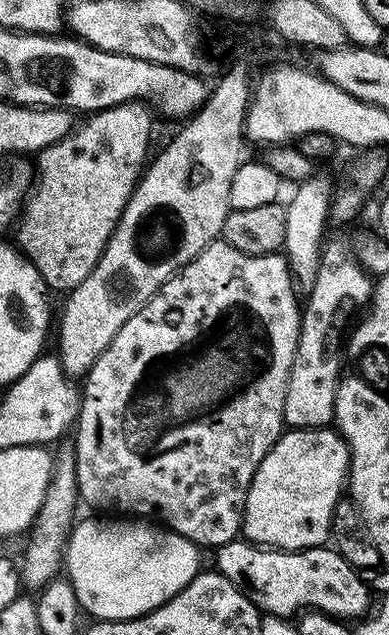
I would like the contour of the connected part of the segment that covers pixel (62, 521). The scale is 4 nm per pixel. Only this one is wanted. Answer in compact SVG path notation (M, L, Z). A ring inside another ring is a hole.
M74 448L55 449L49 487L45 487L45 497L35 517L35 524L29 530L26 538L27 546L23 549L21 560L21 581L32 591L46 587L51 580L60 574L61 566L65 561L65 546L76 524L75 504L80 504L79 488L77 487L77 471L75 470ZM31 537L31 538L30 538Z

